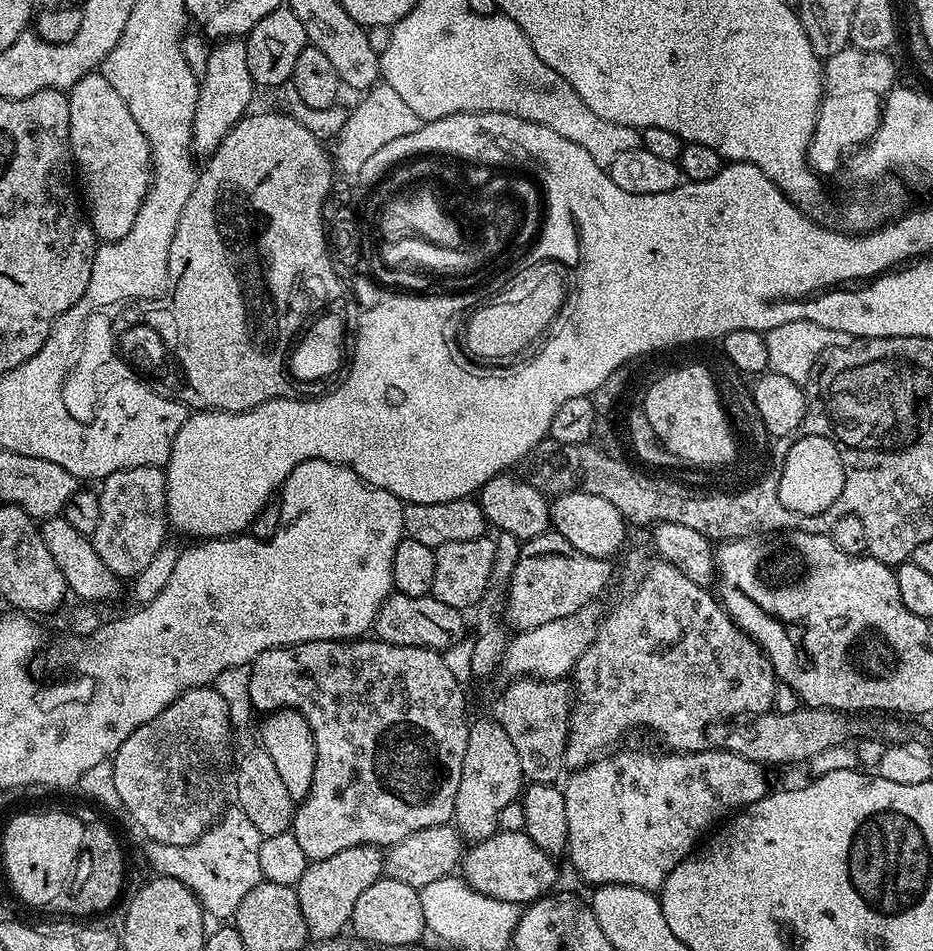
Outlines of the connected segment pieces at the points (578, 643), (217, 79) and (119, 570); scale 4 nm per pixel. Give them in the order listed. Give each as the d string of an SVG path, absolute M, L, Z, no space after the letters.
M590 603L566 618L554 618L546 626L534 626L525 632L516 632L505 646L502 668L512 678L535 678L537 680L564 680L575 668L578 658L596 641L596 633L602 623L602 612Z
M243 39L221 40L211 49L206 62L206 74L203 80L199 81L199 85L196 113L192 119L192 150L197 157L207 158L224 141L228 131L239 120L244 119L253 107L251 104L254 85L250 66L246 66L246 46Z
M134 466L118 470L104 477L98 488L100 505L98 506L98 530L90 537L94 550L115 576L135 578L150 566L150 560L166 544L164 535L170 532L168 523L168 503L166 502L166 478L164 468L154 466Z

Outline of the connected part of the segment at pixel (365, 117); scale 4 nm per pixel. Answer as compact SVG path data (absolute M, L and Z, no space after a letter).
M377 83L365 93L365 96L366 98L347 118L336 142L336 152L334 148L334 162L337 169L352 176L359 175L367 159L382 150L383 146L414 133L424 123L389 84Z

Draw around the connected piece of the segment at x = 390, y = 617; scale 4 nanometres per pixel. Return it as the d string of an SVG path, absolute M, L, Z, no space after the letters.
M393 591L378 610L374 632L379 639L398 646L418 646L421 650L426 648L445 650L459 640L465 639L464 616L465 613L461 609L446 606L446 602L438 602L430 594L407 596Z

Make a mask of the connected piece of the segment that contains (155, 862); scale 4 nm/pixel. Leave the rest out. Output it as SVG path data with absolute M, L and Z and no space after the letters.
M227 807L216 823L193 843L186 846L154 842L146 844L146 860L151 871L186 885L198 897L201 908L209 917L231 919L242 899L263 879L259 848L264 838L240 807L231 807Z

